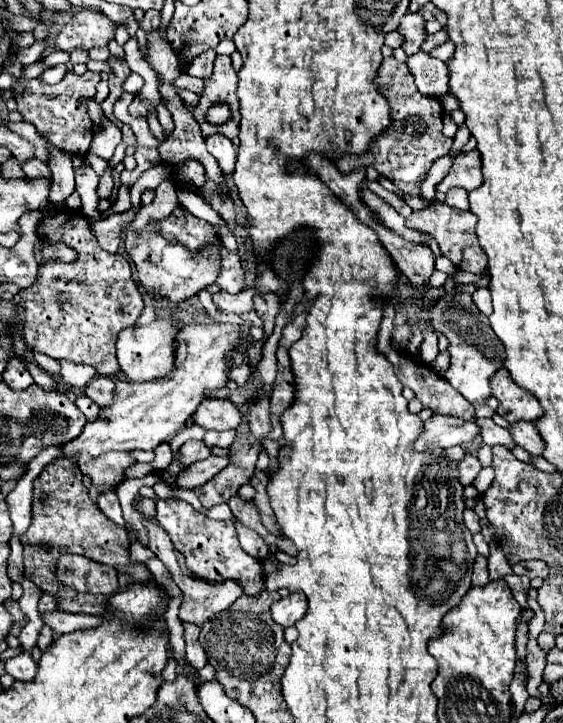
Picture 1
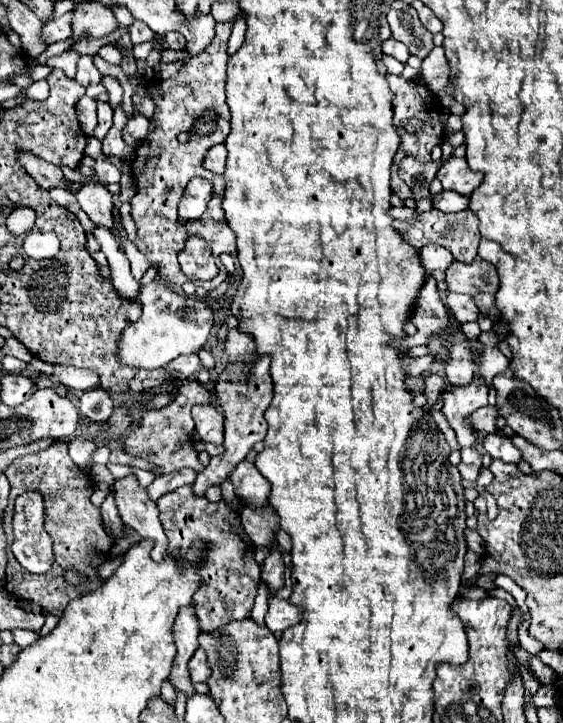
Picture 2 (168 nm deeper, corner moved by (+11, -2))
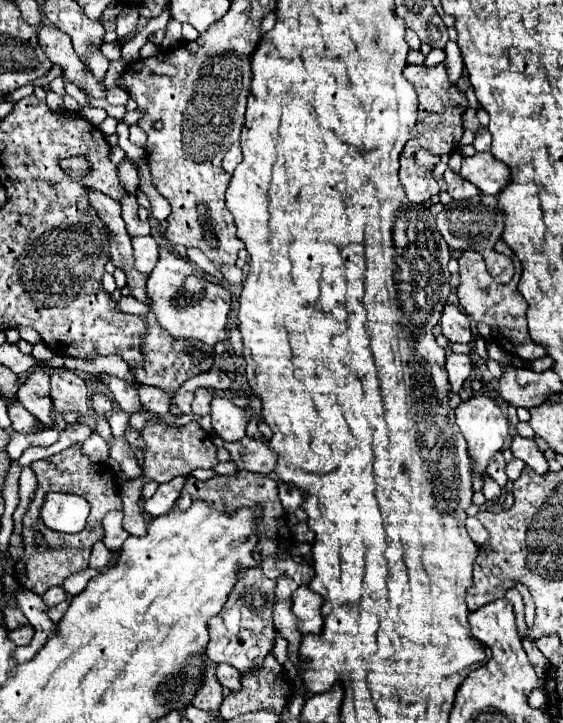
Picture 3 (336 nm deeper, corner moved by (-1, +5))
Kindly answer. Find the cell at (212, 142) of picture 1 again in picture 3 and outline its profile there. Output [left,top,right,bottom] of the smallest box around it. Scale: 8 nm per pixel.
[222,142,242,174]

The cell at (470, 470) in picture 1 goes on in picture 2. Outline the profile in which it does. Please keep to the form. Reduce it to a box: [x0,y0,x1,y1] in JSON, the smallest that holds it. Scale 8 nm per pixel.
[458,449,482,481]

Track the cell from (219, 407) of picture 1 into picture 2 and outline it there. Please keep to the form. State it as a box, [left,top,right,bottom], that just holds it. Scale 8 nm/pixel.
[192,405,224,445]

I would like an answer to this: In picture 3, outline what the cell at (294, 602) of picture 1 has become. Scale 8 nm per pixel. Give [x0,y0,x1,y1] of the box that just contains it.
[292,586,322,634]

